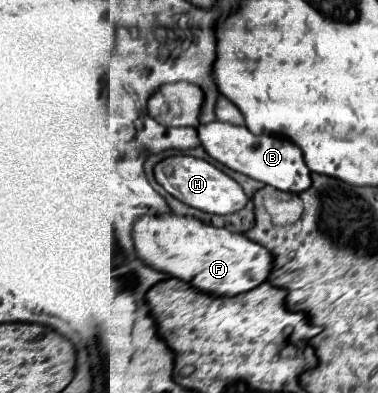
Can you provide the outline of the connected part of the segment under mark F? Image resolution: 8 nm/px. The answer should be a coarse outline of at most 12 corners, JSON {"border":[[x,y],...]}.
{"border":[[174,213],[134,223],[138,259],[210,295],[268,279],[270,253]]}

